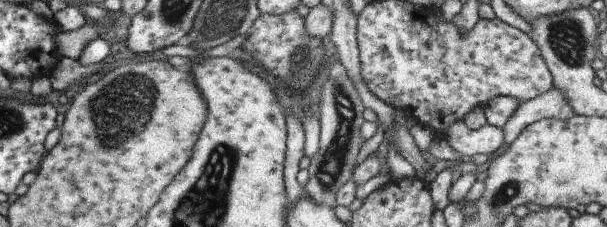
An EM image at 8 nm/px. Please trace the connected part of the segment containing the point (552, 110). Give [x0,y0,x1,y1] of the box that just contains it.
[501,87,575,145]

